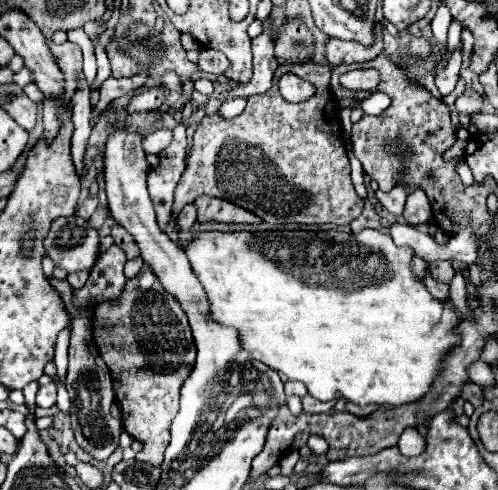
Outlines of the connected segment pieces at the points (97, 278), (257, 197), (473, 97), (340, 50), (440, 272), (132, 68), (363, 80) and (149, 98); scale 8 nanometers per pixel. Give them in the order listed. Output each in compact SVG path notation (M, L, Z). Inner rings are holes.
M112 245L106 253L102 253L92 267L86 285L76 291L76 305L86 305L92 299L98 303L104 299L116 299L124 287L124 263L126 255L120 253L118 245Z
M300 63L300 65L278 65L276 69L276 75L274 75L274 83L270 87L270 91L262 93L262 95L252 95L247 98L247 105L242 114L234 117L234 119L222 119L218 113L214 115L206 115L202 119L202 123L198 125L196 133L194 133L194 145L192 145L192 153L190 153L190 159L188 159L188 167L186 171L182 173L182 179L176 187L176 193L174 193L174 217L178 215L178 211L186 205L186 203L194 203L196 197L200 195L214 195L214 197L220 197L220 199L226 199L226 201L232 201L252 213L256 213L262 221L266 223L334 223L334 225L348 225L350 221L354 221L362 209L364 209L364 201L356 195L354 191L354 185L350 181L350 163L348 163L348 155L346 155L346 143L344 143L344 133L342 133L342 123L340 123L340 117L338 117L338 107L336 107L336 99L334 99L334 93L330 89L330 67L328 65L318 65L318 63ZM288 71L294 71L294 73L300 73L306 77L306 81L310 81L314 87L316 87L316 93L304 101L304 103L286 103L282 99L282 95L278 93L278 77L282 73L288 73Z
M466 89L458 99L456 99L456 109L466 115L466 117L472 117L472 115L478 115L480 109L482 109L482 95L474 89Z
M378 23L376 45L370 45L370 47L356 45L356 41L340 41L338 37L330 37L326 41L326 47L324 47L324 57L326 57L328 65L332 65L332 67L336 67L336 65L356 65L356 63L366 63L366 61L374 59L384 49L382 29L384 29L384 25Z
M440 261L436 265L430 265L430 275L436 279L436 281L442 281L442 283L450 283L452 281L452 265L450 261Z
M110 41L110 45L106 47L106 53L110 57L110 65L112 65L112 77L132 77L140 71L138 63L128 59L126 55L122 55L118 41Z
M356 69L356 71L348 71L340 77L340 85L344 89L376 91L378 83L380 83L380 73L376 73L376 69Z
M160 85L156 87L148 87L144 89L142 93L136 93L126 111L128 113L136 113L136 111L152 111L152 109L162 109L162 105L166 103L166 95L164 95L164 89Z

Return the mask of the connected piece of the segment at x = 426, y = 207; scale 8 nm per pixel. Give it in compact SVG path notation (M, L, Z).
M416 189L406 200L404 208L404 219L410 225L420 225L420 223L428 223L432 219L432 209L428 203L428 197L421 189Z

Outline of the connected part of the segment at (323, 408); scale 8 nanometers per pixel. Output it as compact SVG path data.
M304 395L302 397L302 407L304 407L304 413L326 413L326 411L332 411L336 405L336 399L334 401L316 401L312 395Z

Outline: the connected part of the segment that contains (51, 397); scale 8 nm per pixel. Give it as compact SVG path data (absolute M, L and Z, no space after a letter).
M54 383L44 385L44 387L38 389L36 405L38 407L52 407L52 405L56 405L56 385Z

